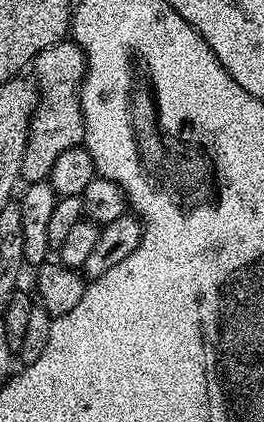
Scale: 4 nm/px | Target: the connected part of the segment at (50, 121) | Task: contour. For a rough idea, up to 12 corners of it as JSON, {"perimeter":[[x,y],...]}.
{"perimeter":[[64,39],[33,58],[40,99],[21,179],[47,179],[86,139],[86,55]]}

